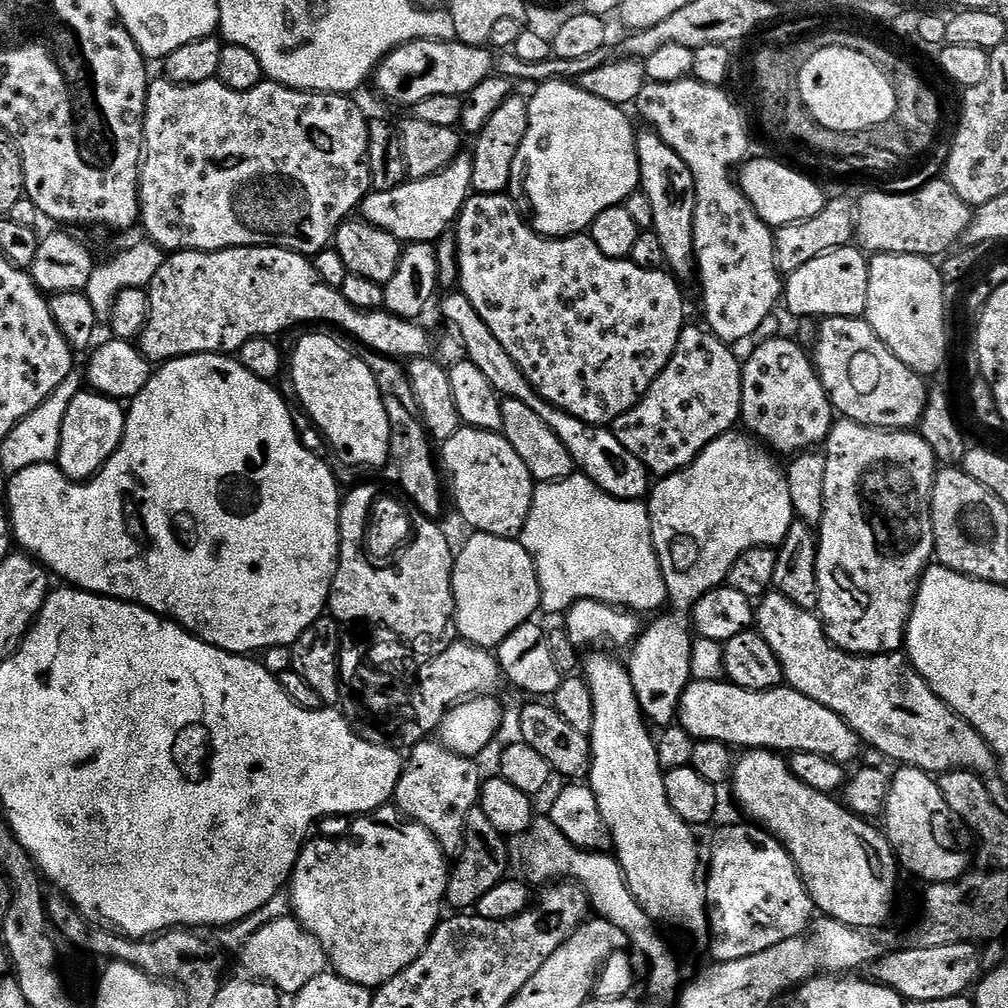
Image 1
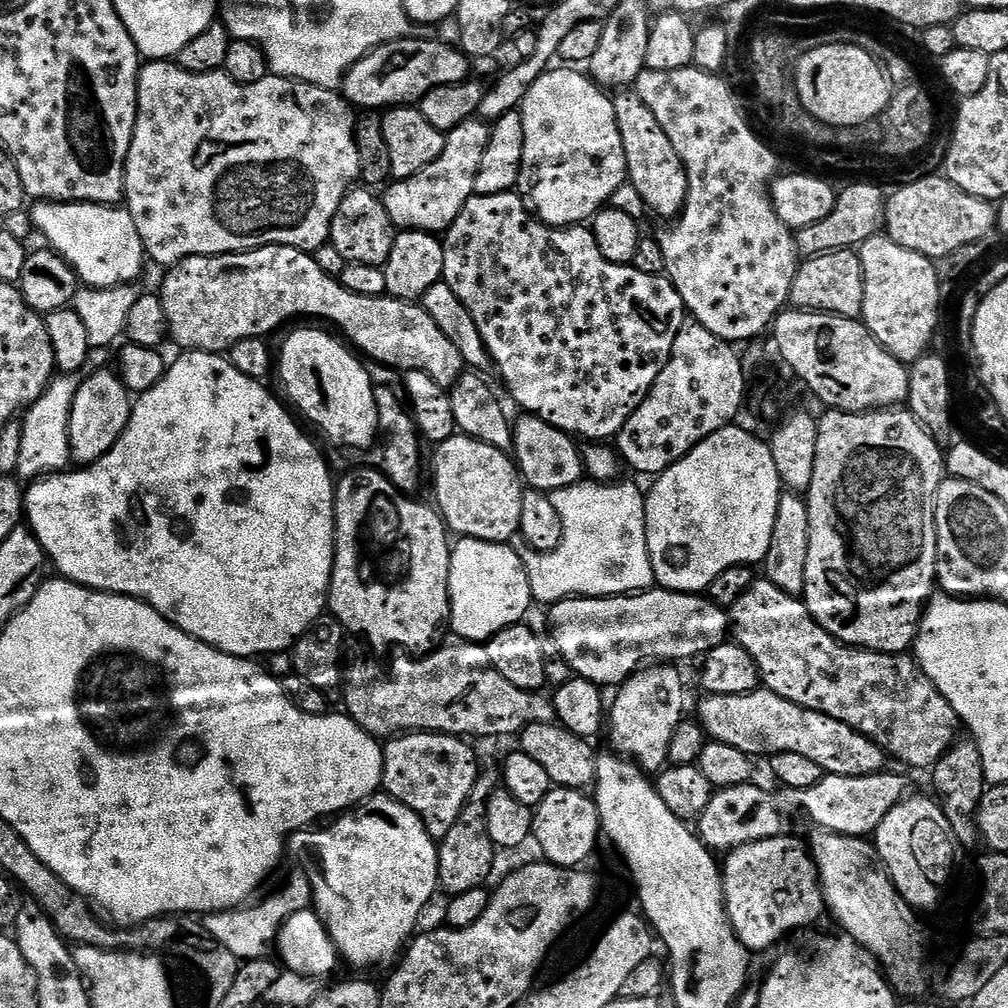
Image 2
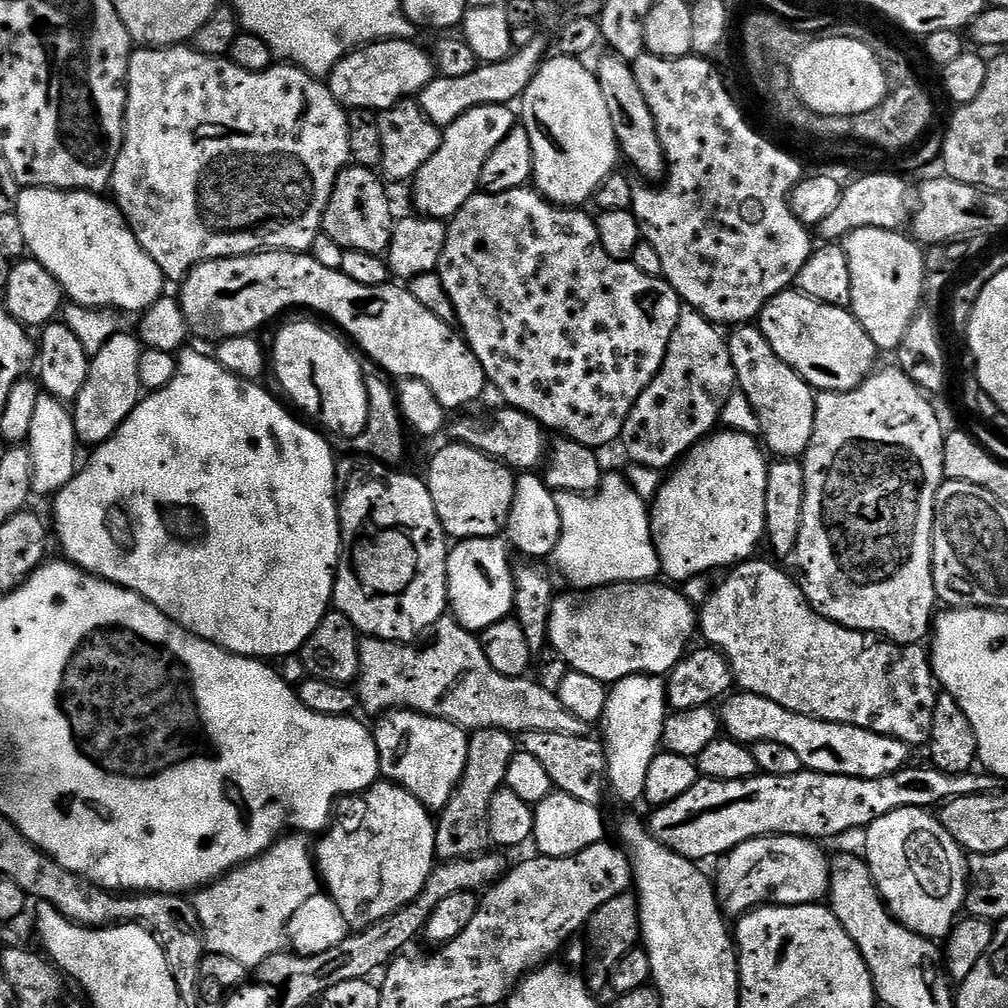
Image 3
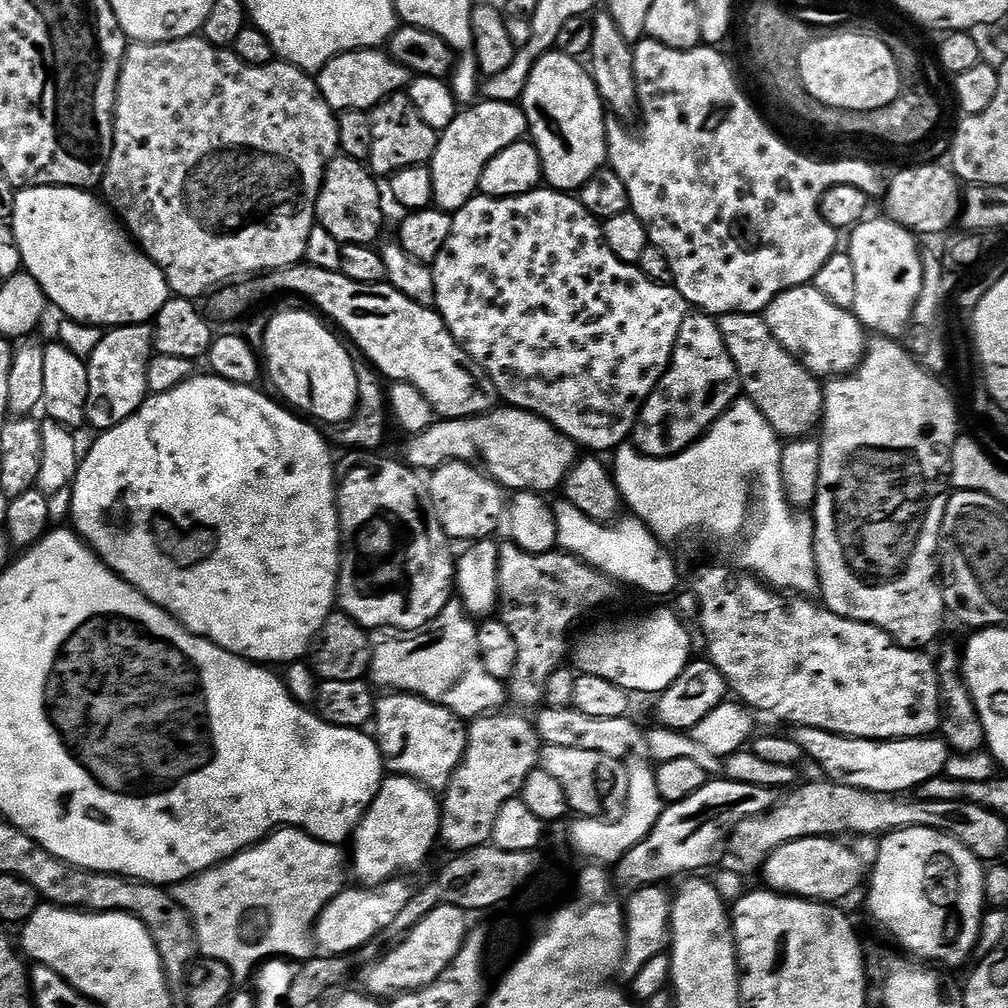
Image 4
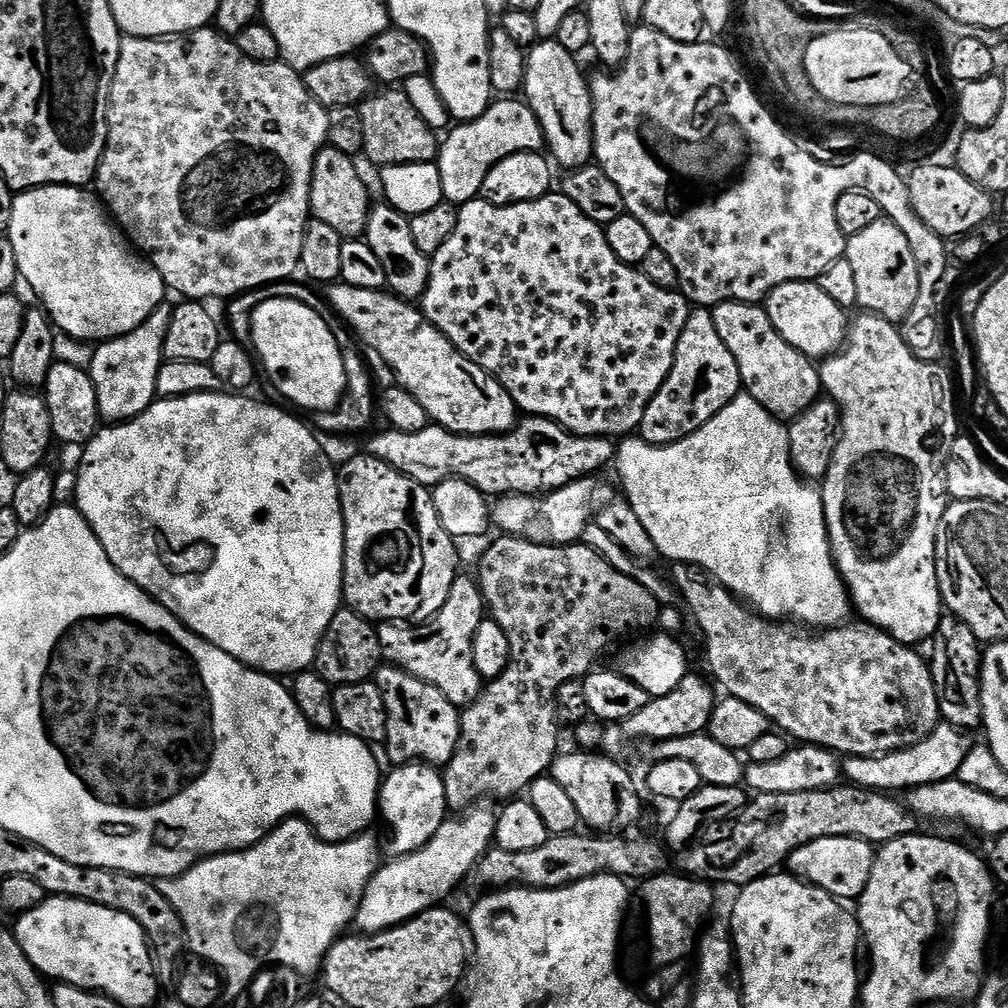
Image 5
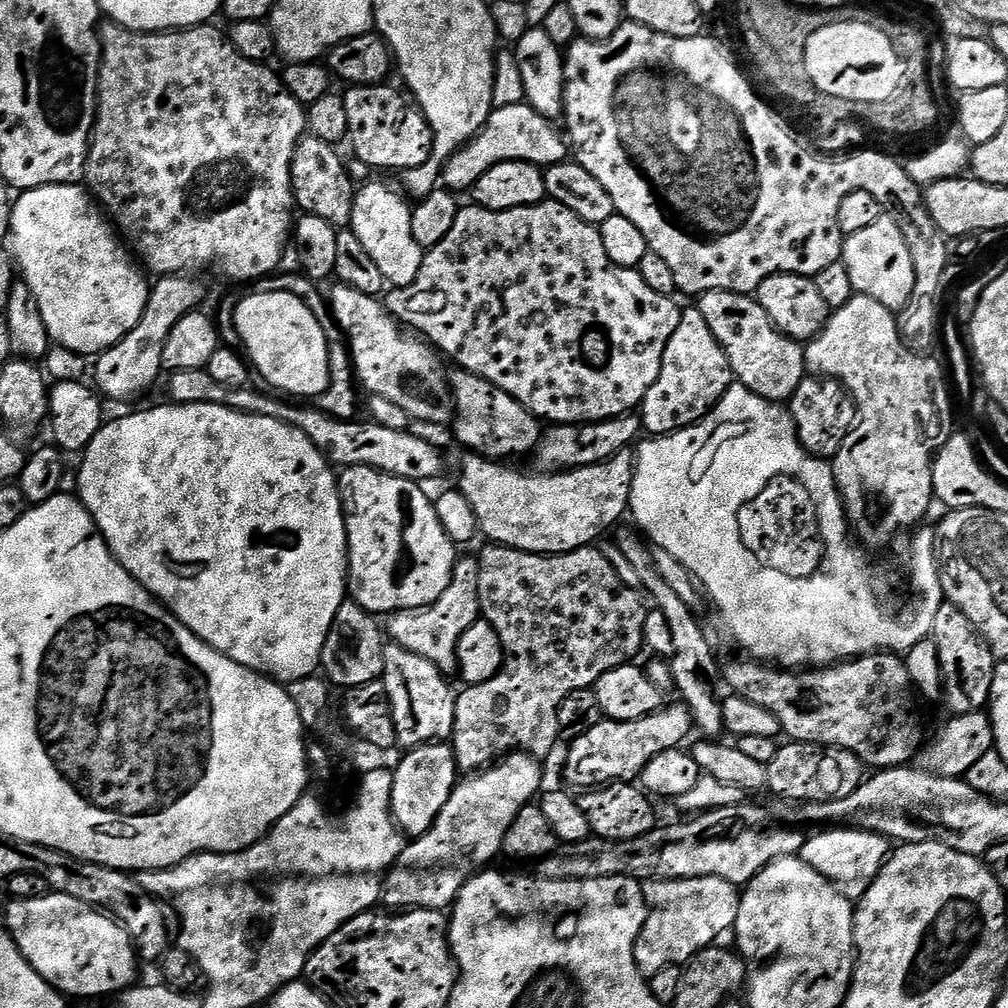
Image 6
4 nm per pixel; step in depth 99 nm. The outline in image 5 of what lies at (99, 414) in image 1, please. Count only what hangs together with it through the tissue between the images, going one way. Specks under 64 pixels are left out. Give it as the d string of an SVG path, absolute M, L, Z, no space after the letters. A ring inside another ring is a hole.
M165 302L142 326L124 336L105 340L93 351L90 375L98 398L100 419L104 422L127 422L151 409L157 399L158 370L164 363L166 330L170 330L173 305Z

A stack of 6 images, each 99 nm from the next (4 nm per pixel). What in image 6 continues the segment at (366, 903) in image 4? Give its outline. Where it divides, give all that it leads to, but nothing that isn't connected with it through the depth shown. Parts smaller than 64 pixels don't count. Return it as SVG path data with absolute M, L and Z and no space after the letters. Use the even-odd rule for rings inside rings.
M517 750L505 755L495 766L461 779L450 794L446 806L442 806L438 818L432 824L432 829L422 836L415 837L411 842L405 843L404 853L392 865L383 881L383 903L396 908L392 910L447 909L459 896L460 889L473 873L481 866L487 865L484 864L487 860L501 855L504 839L514 818L520 813L520 809L529 807L534 797L541 791L540 779L543 778L544 772L540 769L540 764L541 761L537 757Z

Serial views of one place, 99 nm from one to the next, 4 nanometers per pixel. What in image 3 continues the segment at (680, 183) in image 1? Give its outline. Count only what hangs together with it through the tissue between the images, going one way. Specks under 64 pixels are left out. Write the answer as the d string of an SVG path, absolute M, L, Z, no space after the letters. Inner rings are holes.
M607 54L594 64L596 81L602 86L602 98L606 102L606 110L610 110L610 122L614 122L614 134L620 143L620 155L641 176L644 182L660 182L665 179L668 170L668 159L664 157L664 147L656 129L656 119L646 102L646 94L642 94L642 86L638 86L638 78L634 78L631 63L615 54Z

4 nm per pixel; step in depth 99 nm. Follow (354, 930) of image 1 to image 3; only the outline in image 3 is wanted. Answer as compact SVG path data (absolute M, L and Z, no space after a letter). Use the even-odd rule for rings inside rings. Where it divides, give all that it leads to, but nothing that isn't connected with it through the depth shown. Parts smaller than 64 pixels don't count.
M377 782L363 800L360 812L335 821L314 848L323 887L352 926L376 925L417 900L438 864L437 821L410 790Z

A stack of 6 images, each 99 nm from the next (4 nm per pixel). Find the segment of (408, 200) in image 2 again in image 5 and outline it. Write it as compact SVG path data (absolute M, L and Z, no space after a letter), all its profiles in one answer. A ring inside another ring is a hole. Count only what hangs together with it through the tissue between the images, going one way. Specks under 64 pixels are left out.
M520 98L497 99L481 116L457 123L445 140L443 137L438 148L438 163L442 194L447 203L469 204L480 196L486 174L490 174L499 160L519 152L540 152L545 147L544 131L534 110L523 99L516 99Z

